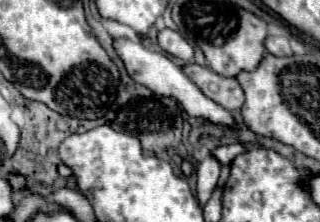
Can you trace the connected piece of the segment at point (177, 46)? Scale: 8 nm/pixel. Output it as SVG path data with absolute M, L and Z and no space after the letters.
M163 29L163 31L159 31L157 41L159 41L159 47L163 51L167 51L169 55L173 55L177 59L183 59L185 63L193 61L193 47L177 31Z

